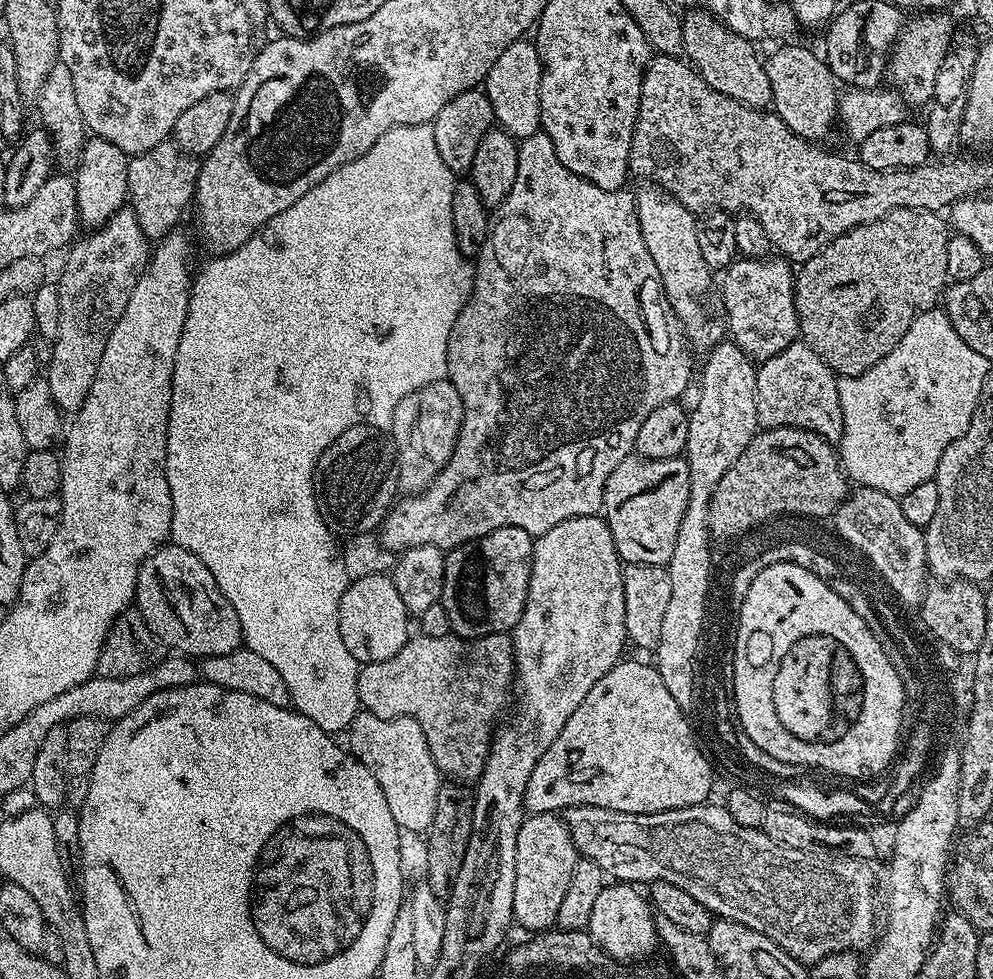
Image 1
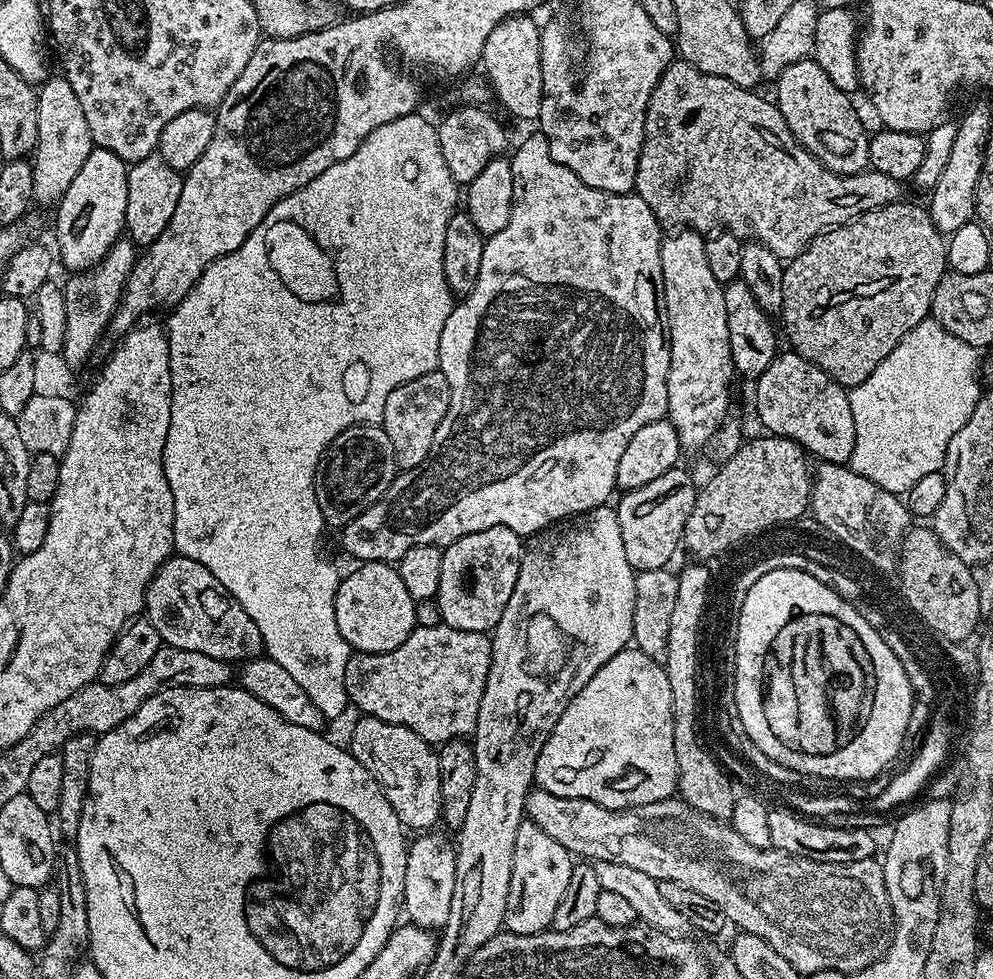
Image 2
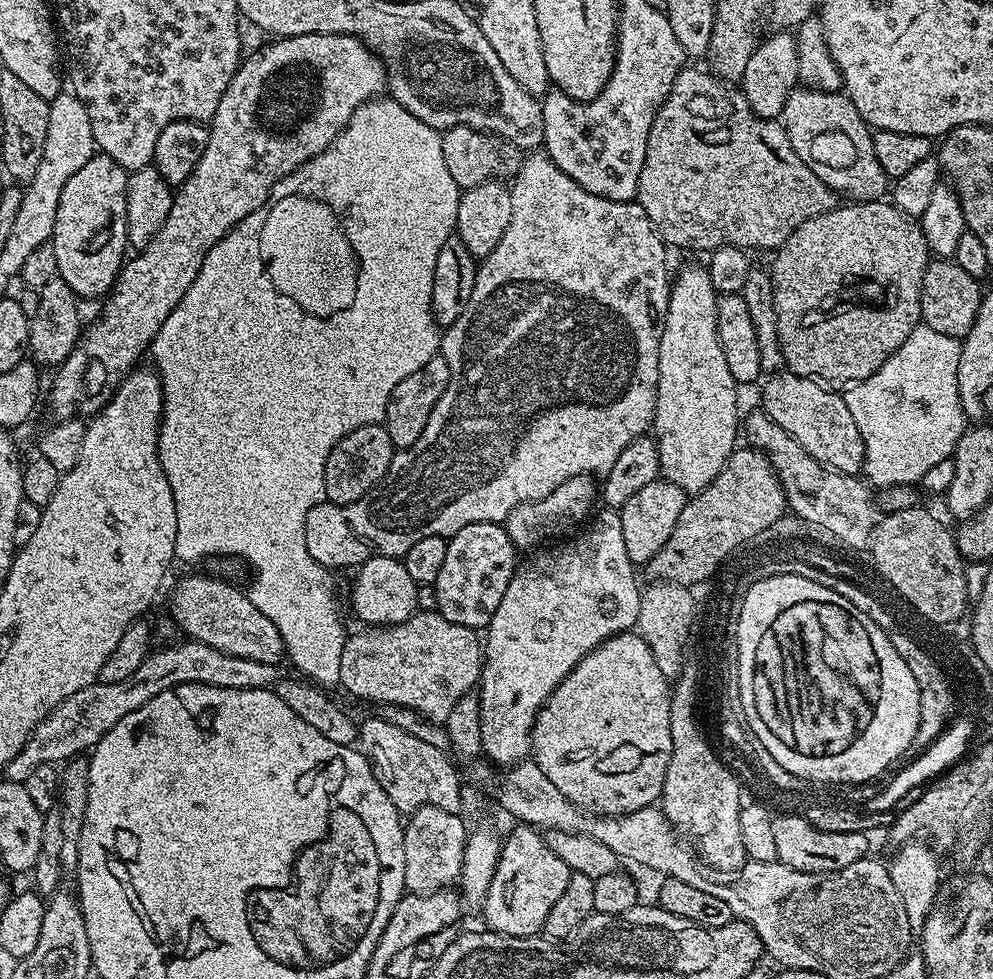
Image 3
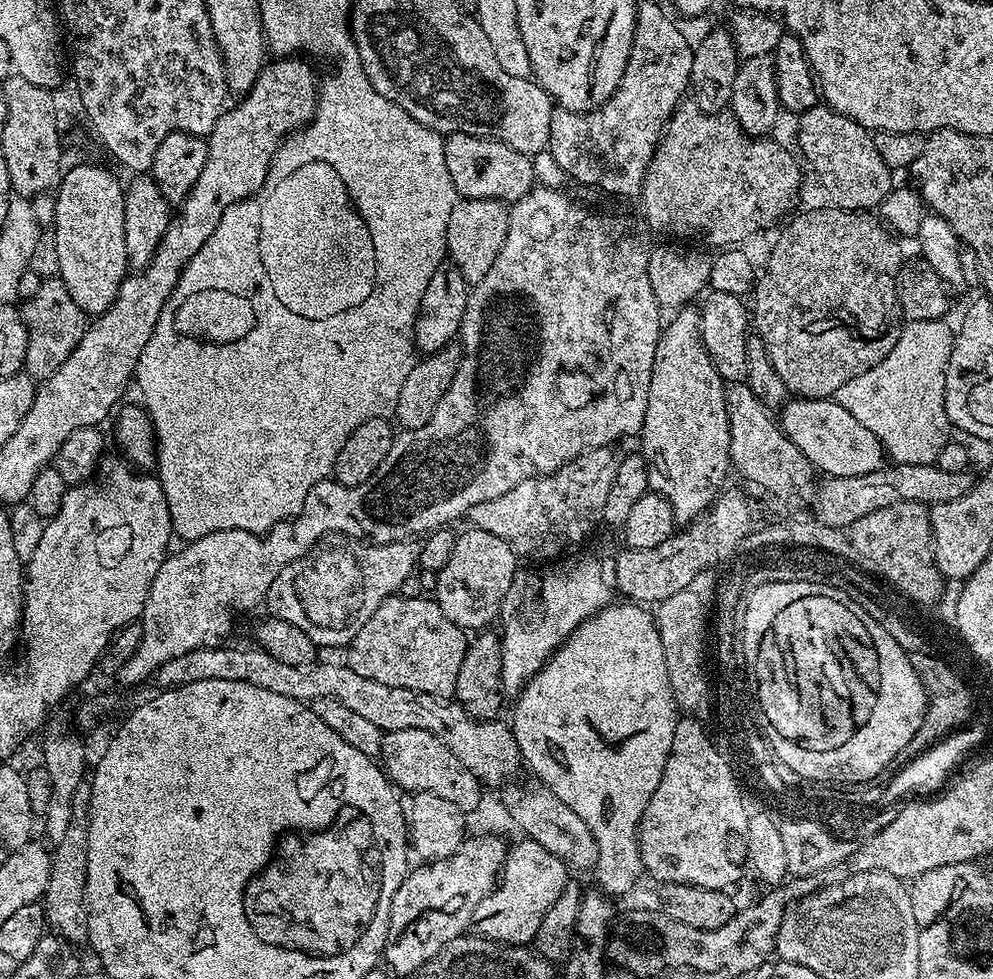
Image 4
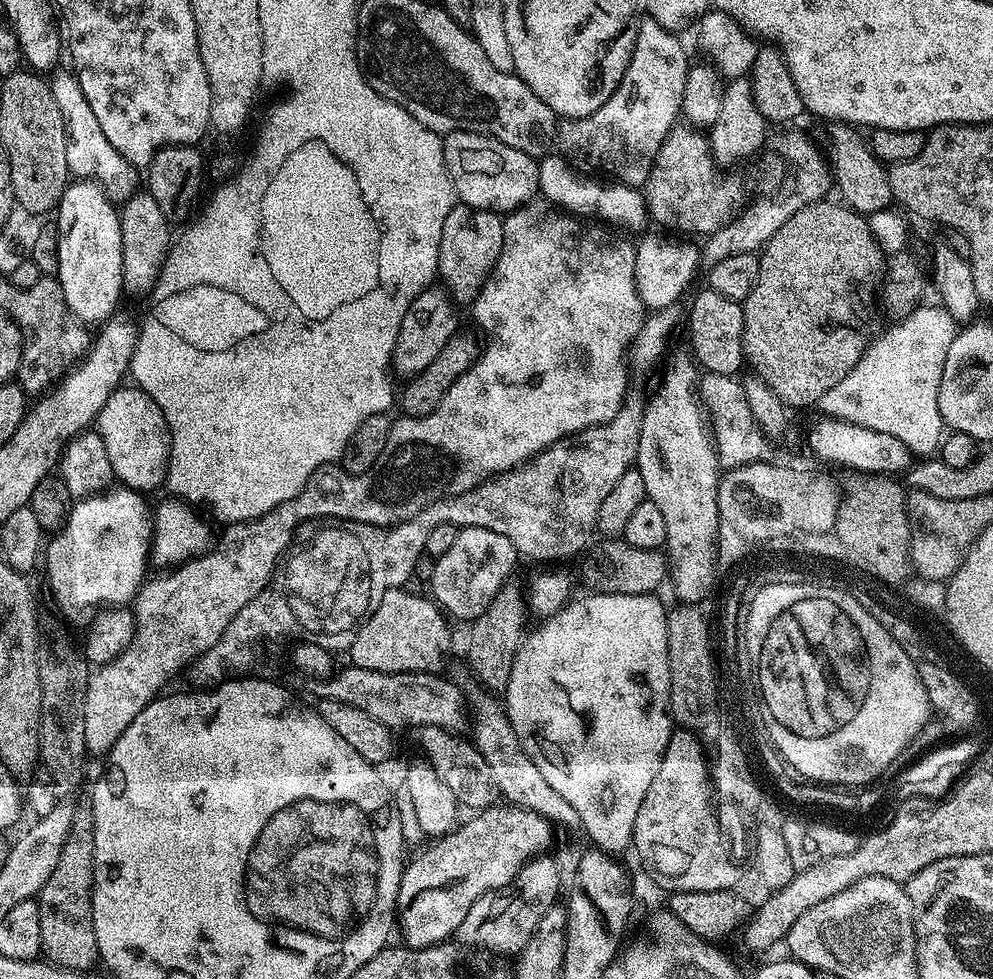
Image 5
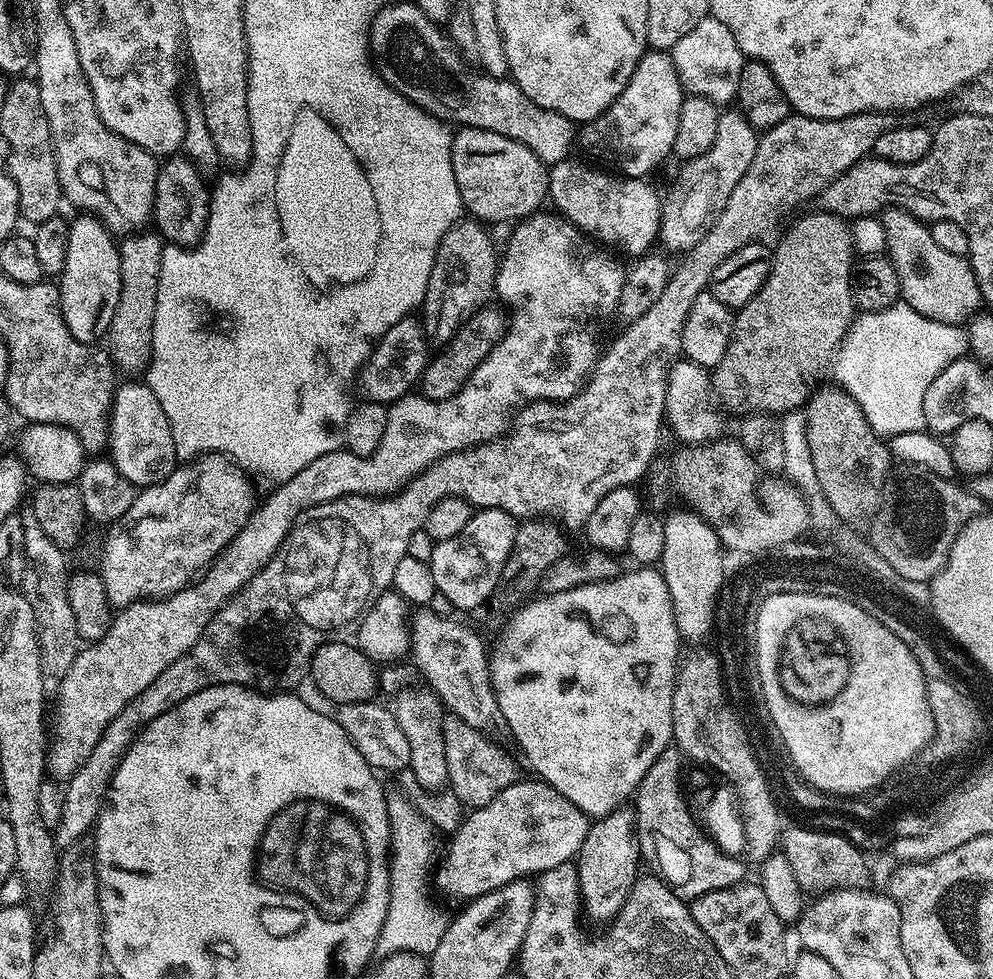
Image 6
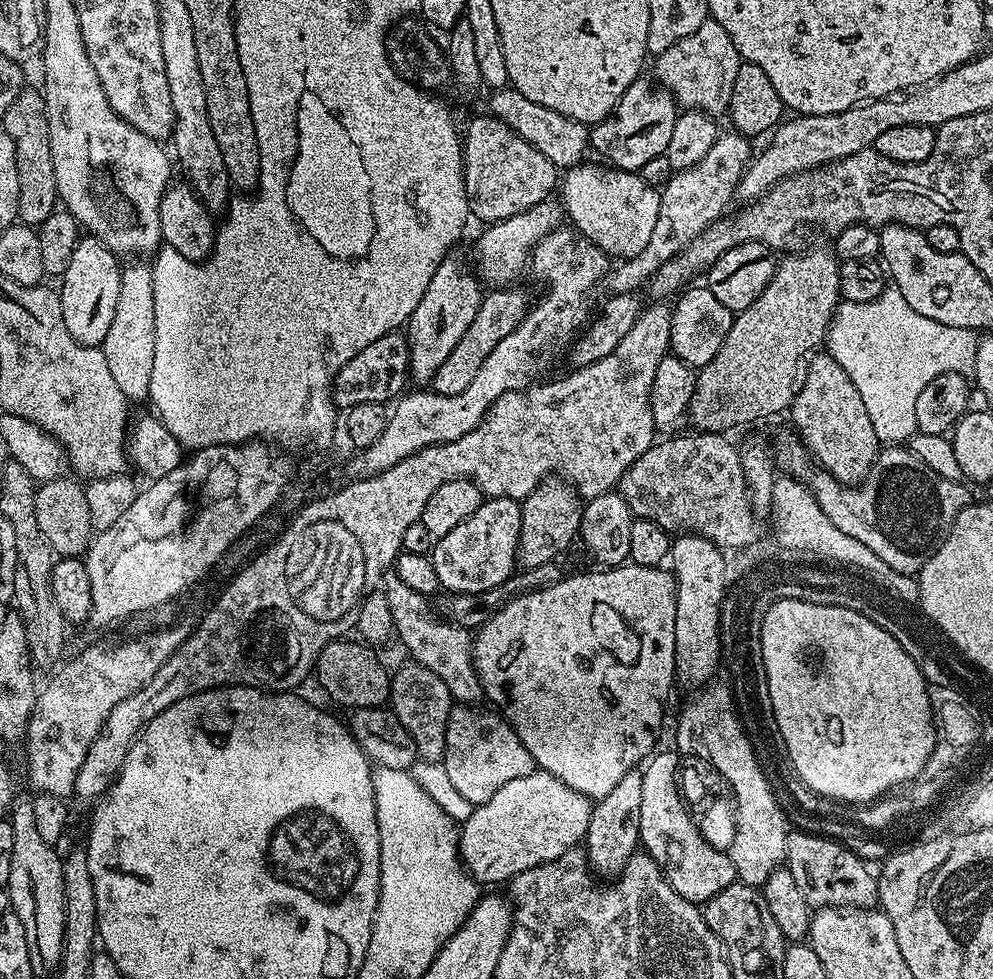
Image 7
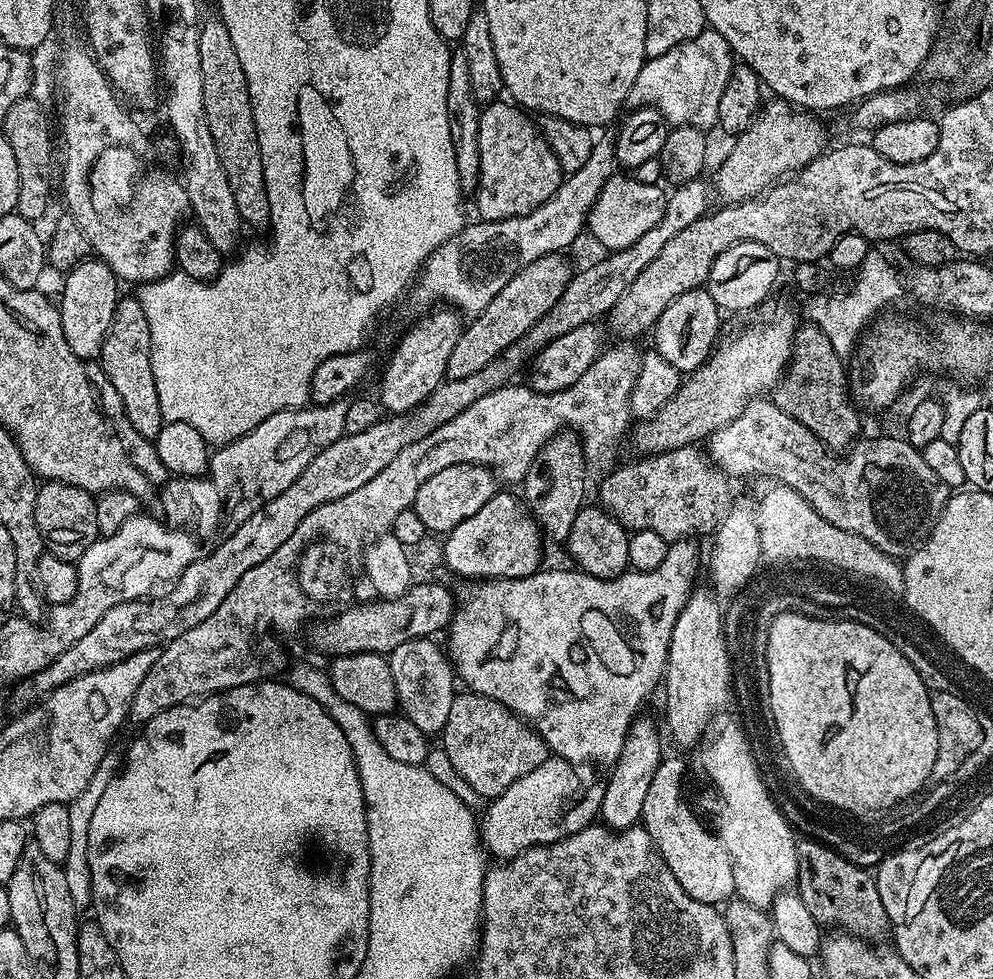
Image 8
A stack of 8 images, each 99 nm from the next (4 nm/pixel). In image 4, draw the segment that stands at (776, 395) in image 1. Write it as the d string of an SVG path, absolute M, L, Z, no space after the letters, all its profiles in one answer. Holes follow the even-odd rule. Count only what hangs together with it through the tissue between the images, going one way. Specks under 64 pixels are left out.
M792 398L779 409L778 423L784 433L802 450L802 454L812 463L813 469L824 471L829 476L861 476L885 467L886 449L850 410L842 410L835 398L827 400L805 400Z

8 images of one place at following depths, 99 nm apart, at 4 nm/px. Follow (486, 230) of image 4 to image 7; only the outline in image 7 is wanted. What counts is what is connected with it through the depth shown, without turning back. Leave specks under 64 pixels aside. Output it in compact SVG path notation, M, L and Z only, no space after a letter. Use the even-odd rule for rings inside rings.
M445 258L434 270L434 278L430 278L430 286L418 302L414 314L410 317L406 325L406 335L408 338L408 371L413 381L417 380L417 385L427 385L434 378L438 366L446 362L450 350L458 346L462 334L474 322L474 314L478 314L478 306L482 299L481 281L477 273L472 272L460 260Z

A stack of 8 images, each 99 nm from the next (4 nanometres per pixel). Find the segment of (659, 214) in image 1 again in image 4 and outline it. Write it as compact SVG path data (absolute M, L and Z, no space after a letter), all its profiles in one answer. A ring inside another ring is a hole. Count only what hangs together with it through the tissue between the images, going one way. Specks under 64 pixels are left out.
M681 307L672 321L663 325L654 350L654 370L646 402L646 418L638 433L639 451L648 463L648 487L670 502L677 525L687 526L716 502L732 468L730 418L726 414L726 381L718 374L700 333L700 313L695 307Z

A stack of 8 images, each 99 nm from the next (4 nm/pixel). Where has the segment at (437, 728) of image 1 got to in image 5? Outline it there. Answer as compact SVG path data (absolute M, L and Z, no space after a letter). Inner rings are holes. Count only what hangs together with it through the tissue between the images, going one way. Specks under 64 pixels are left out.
M407 587L386 590L382 602L369 612L350 649L355 667L379 672L436 672L439 669L448 652L449 621L427 595L415 596L408 591Z

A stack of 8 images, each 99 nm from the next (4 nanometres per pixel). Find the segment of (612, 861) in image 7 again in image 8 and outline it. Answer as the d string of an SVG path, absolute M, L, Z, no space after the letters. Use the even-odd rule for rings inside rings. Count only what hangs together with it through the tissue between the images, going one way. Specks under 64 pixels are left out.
M645 714L637 715L628 727L626 742L622 746L622 754L618 754L615 764L611 765L612 772L604 784L599 819L613 830L631 828L644 815L646 794L650 790L650 781L654 778L654 770L658 770L662 759L660 753L660 732L656 724Z

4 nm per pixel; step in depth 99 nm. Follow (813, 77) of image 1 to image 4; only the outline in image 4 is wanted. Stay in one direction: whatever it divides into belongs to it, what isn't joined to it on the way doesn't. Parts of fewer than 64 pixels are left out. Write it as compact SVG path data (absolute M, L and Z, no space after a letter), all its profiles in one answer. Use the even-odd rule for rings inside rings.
M827 106L801 112L798 120L800 129L796 132L796 140L800 143L799 155L804 155L809 166L816 171L821 186L832 199L829 201L835 207L849 208L852 212L879 209L882 198L886 198L894 187L894 172L878 155L878 146L874 146L872 141L873 133Z

